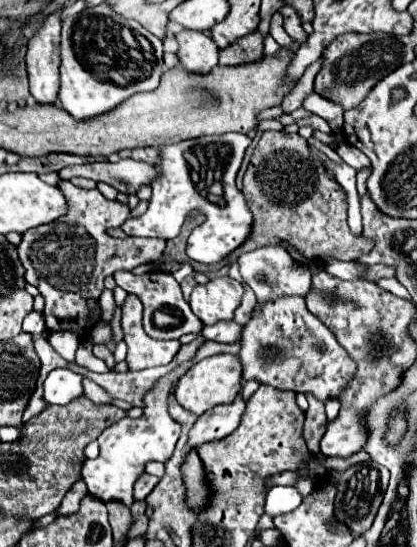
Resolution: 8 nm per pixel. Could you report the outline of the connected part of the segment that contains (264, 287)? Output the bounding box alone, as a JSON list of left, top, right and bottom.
[237,246,311,316]

